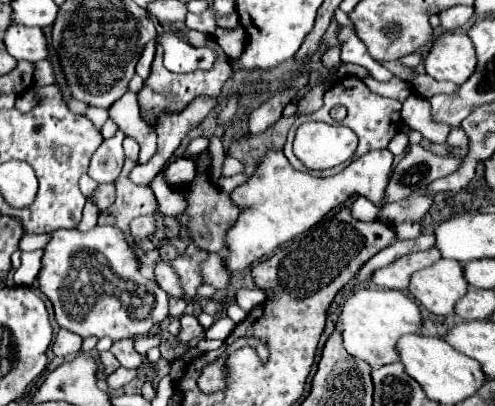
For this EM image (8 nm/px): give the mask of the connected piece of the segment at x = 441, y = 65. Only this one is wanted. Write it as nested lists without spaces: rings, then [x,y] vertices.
[[[461,31],[439,35],[425,57],[425,69],[433,79],[453,81],[459,85],[469,79],[475,65],[475,47]]]

